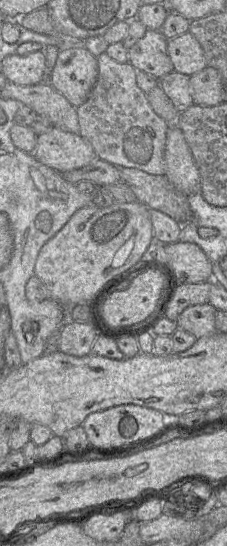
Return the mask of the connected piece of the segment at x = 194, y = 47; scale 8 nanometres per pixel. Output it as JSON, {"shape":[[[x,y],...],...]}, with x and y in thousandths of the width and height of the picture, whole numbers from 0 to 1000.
{"shape":[[[837,59],[744,71],[736,95],[784,134],[837,141],[912,123],[899,93]]]}

